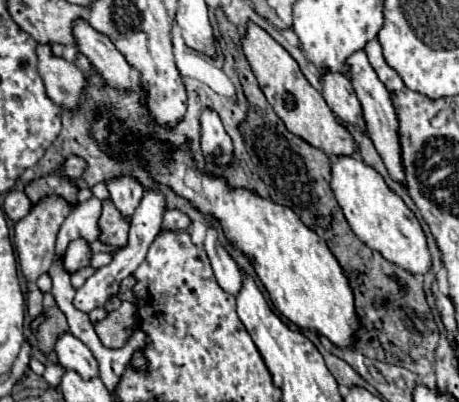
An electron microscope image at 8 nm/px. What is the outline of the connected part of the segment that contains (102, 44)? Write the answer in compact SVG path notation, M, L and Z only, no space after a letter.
M85 18L75 22L73 32L77 38L77 48L91 58L93 66L101 72L105 82L119 92L127 92L131 88L131 66L117 52L111 40L95 32Z

